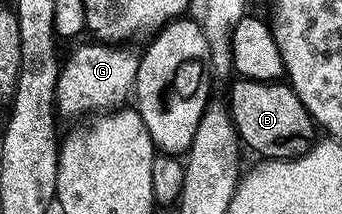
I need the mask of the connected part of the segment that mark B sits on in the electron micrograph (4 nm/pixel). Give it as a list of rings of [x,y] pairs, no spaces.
[[[237,78],[235,82],[232,99],[230,98],[230,112],[239,142],[245,148],[248,146],[250,150],[257,151],[264,159],[296,159],[299,155],[305,155],[317,142],[318,124],[306,109],[306,105],[302,105],[302,101],[296,96],[296,90],[287,82],[263,83],[257,79],[241,78]]]

